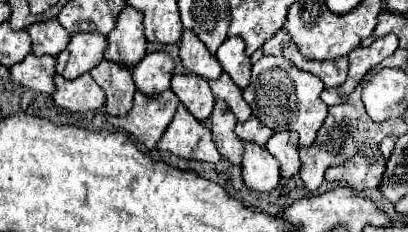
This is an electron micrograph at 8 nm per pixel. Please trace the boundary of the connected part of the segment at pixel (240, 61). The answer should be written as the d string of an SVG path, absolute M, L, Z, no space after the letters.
M227 38L219 50L217 50L217 60L223 66L223 70L233 78L233 82L245 90L251 78L251 62L249 56L245 54L245 44L239 38Z

